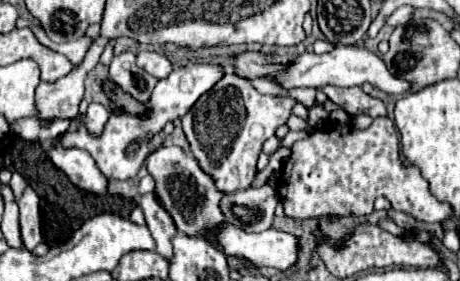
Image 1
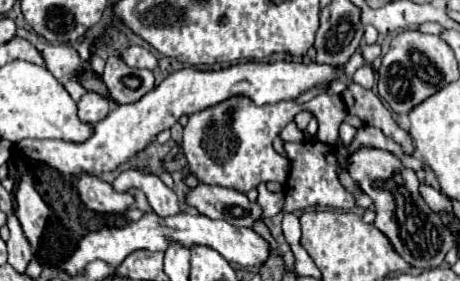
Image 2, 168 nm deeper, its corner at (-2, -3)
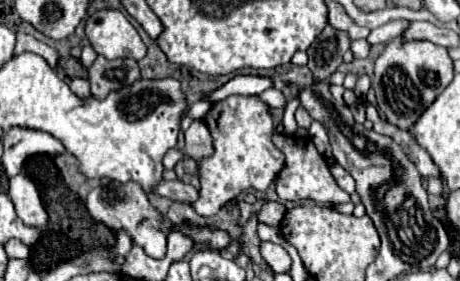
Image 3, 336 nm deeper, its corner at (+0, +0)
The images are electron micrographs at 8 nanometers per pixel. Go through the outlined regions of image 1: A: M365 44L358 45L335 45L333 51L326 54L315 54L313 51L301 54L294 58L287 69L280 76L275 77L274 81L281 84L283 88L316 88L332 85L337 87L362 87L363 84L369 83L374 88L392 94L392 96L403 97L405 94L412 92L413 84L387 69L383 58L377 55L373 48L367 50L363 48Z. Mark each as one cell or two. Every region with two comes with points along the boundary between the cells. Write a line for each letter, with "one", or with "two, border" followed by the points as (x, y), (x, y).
A: one

